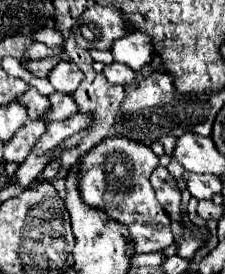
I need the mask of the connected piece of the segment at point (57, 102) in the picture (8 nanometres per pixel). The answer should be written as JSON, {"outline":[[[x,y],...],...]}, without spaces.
{"outline":[[[53,92],[53,94],[49,94],[49,102],[51,102],[51,108],[43,118],[47,124],[53,120],[65,120],[65,118],[77,114],[77,104],[73,104],[73,98],[67,94]]]}

